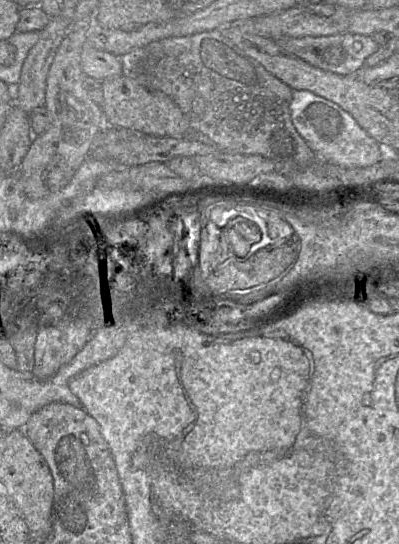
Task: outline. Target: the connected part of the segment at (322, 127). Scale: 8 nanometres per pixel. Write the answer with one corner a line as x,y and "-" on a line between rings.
296,90
292,94
290,113
297,132
320,161
345,168
368,167
381,161
380,143
336,103
306,90

